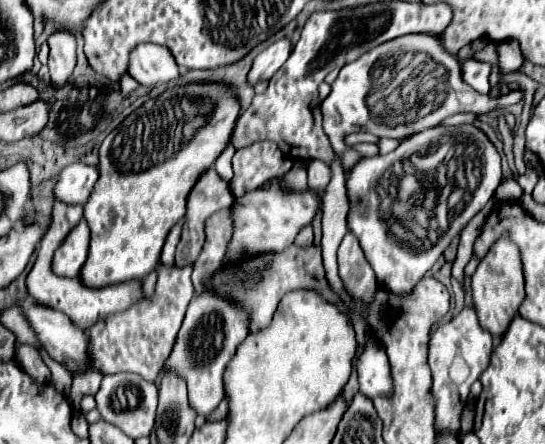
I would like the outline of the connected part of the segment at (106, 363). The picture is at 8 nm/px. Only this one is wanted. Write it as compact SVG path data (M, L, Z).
M158 266L158 284L150 298L142 298L126 312L118 312L98 320L86 330L88 338L88 370L98 370L102 374L136 372L144 380L154 382L168 360L176 334L184 320L186 308L194 296L190 282L192 266L186 268L166 268Z

